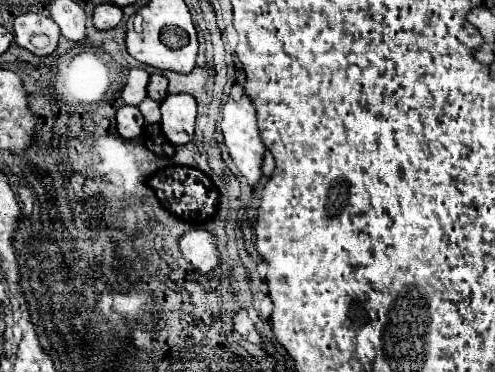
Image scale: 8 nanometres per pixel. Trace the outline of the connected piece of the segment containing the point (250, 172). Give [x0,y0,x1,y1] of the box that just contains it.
[221,94,265,184]

